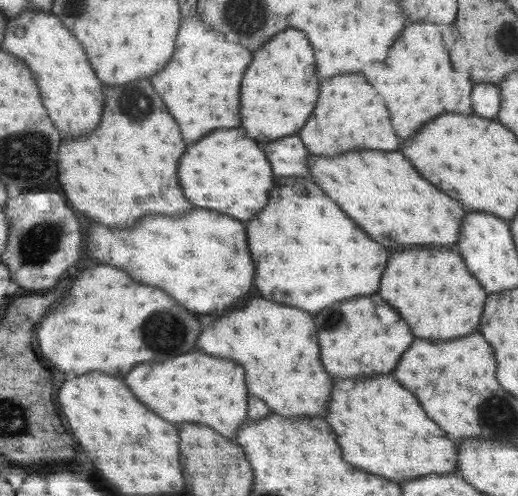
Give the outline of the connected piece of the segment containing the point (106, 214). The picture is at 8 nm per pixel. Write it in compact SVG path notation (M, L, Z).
M139 79L127 85L102 84L102 92L107 95L99 127L83 137L63 139L63 149L59 149L58 179L71 205L91 219L119 229L131 227L143 215L191 211L177 185L177 159L183 155L185 143L179 125L153 91L153 83Z

